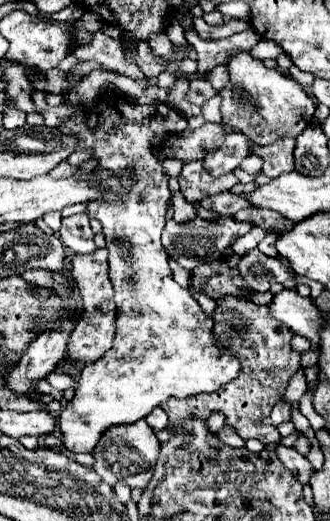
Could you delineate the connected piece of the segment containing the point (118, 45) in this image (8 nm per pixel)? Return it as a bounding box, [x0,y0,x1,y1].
[71,33,143,81]

